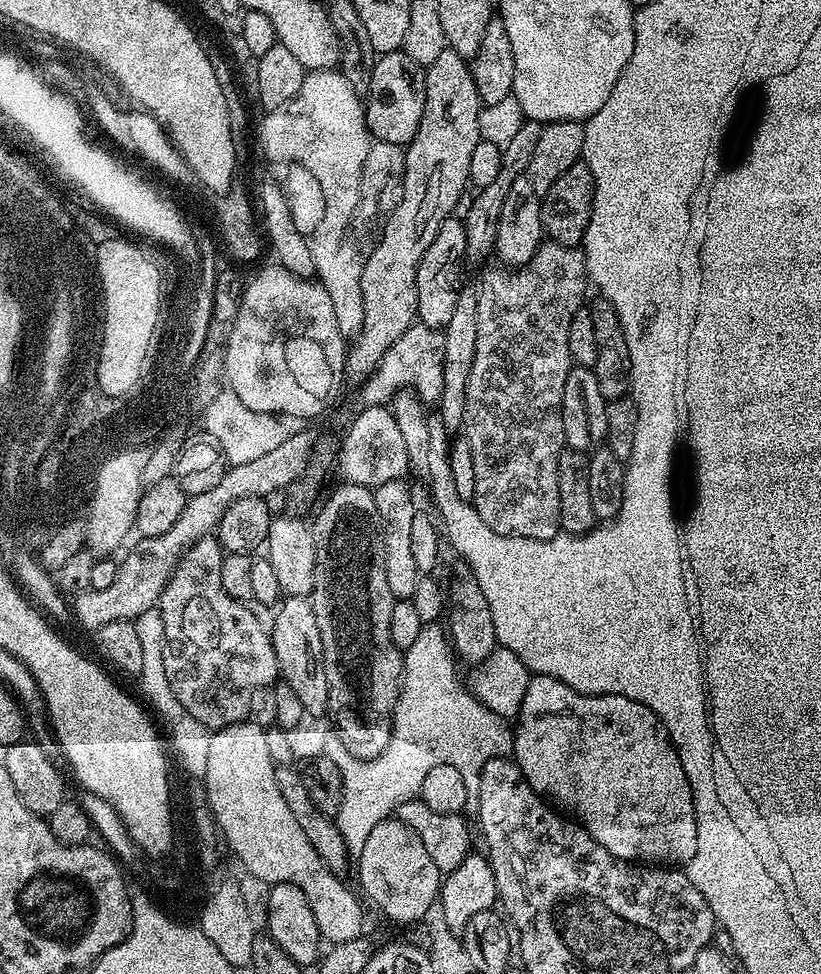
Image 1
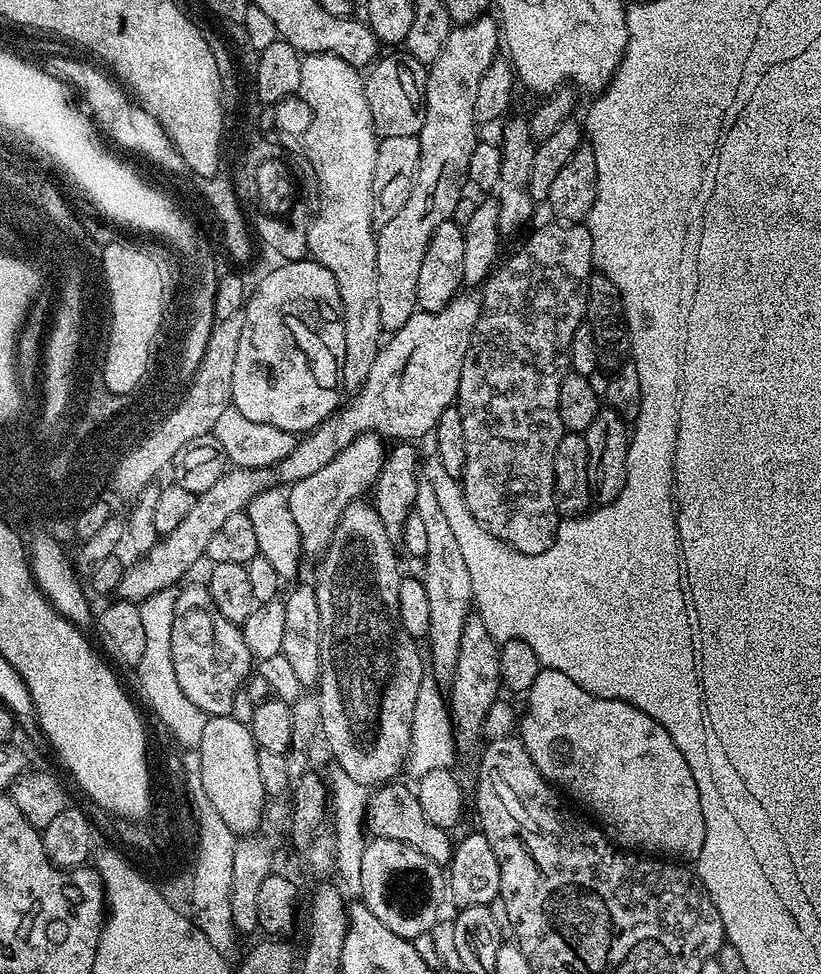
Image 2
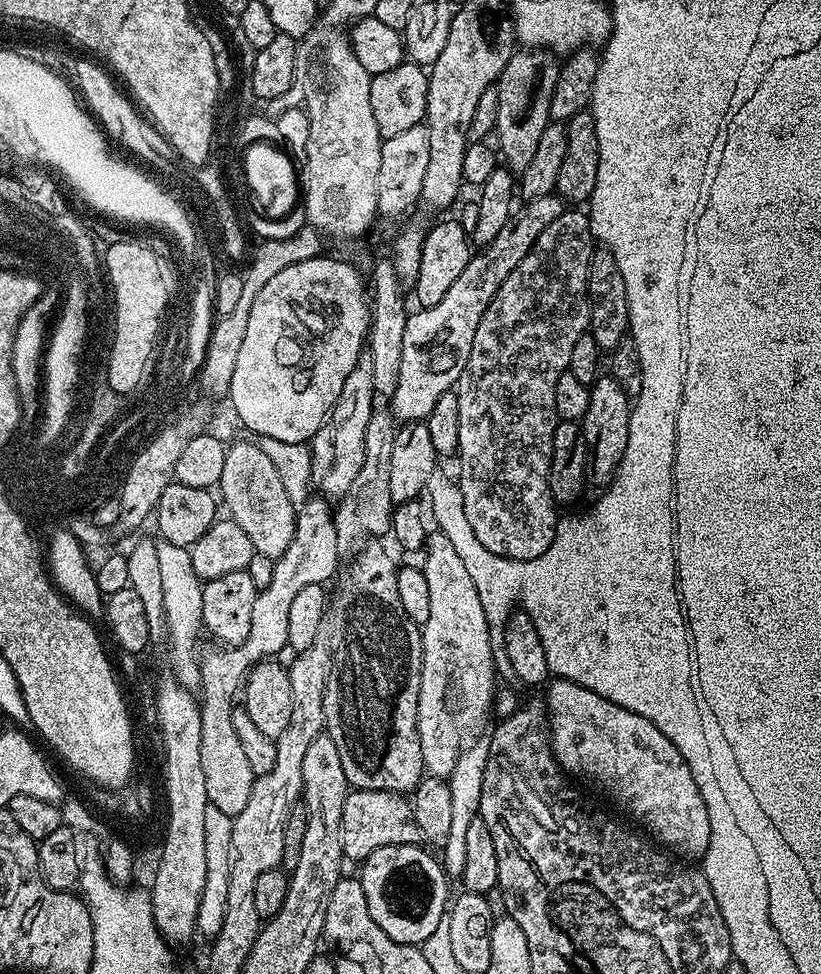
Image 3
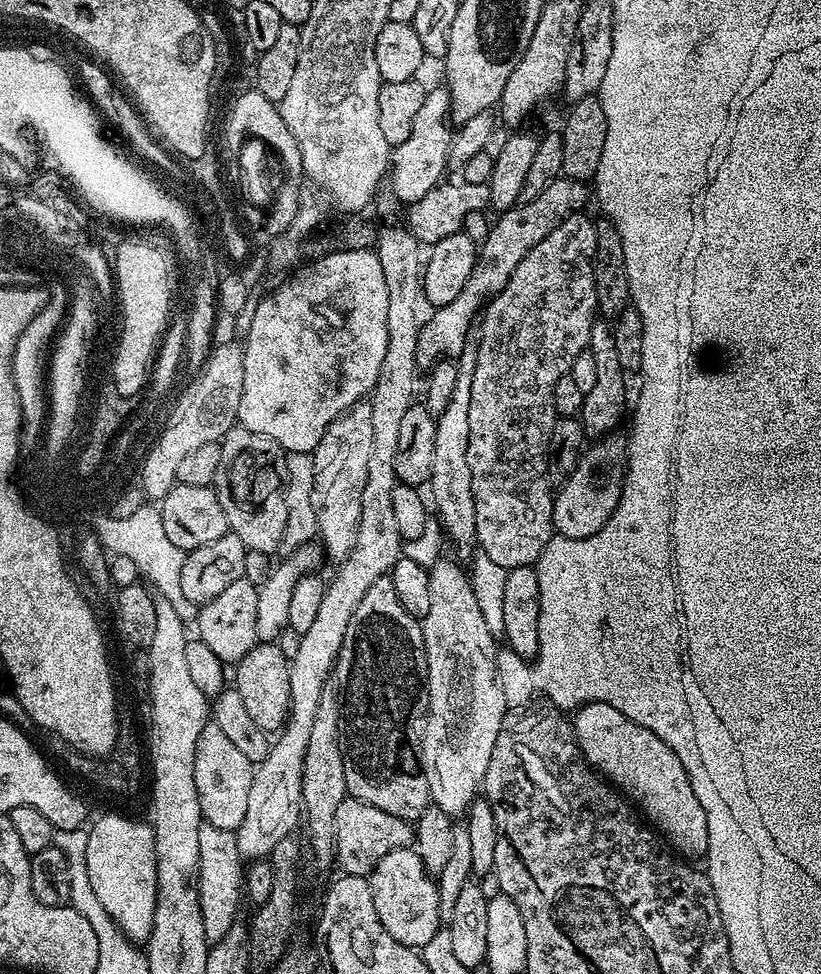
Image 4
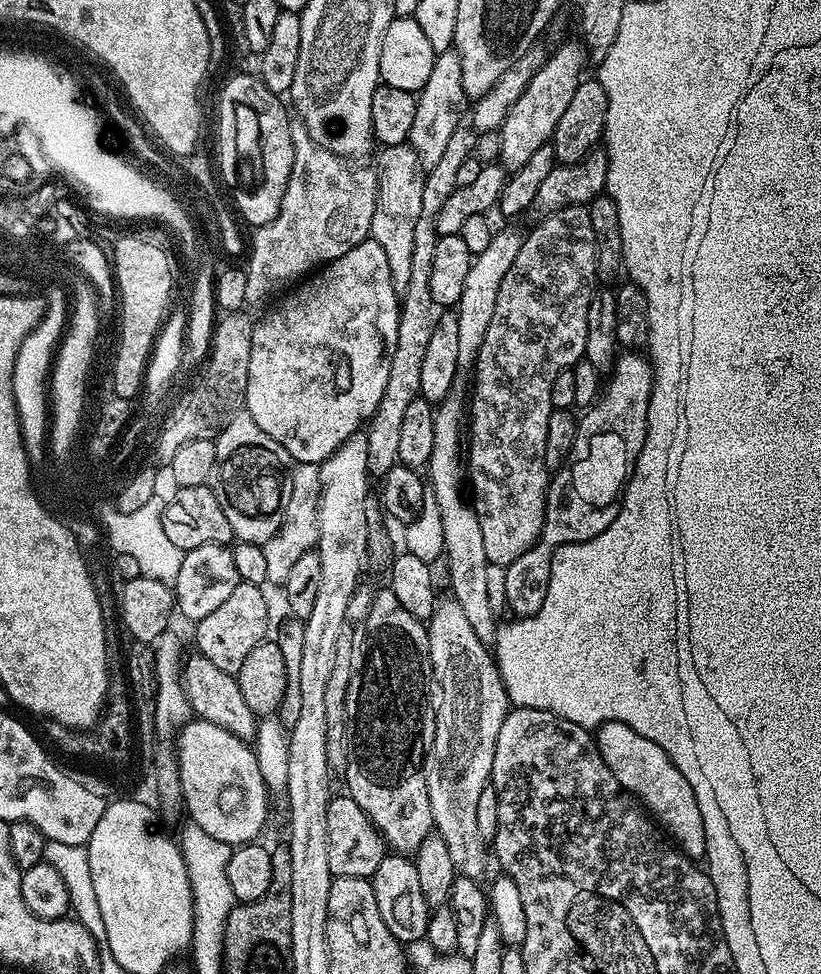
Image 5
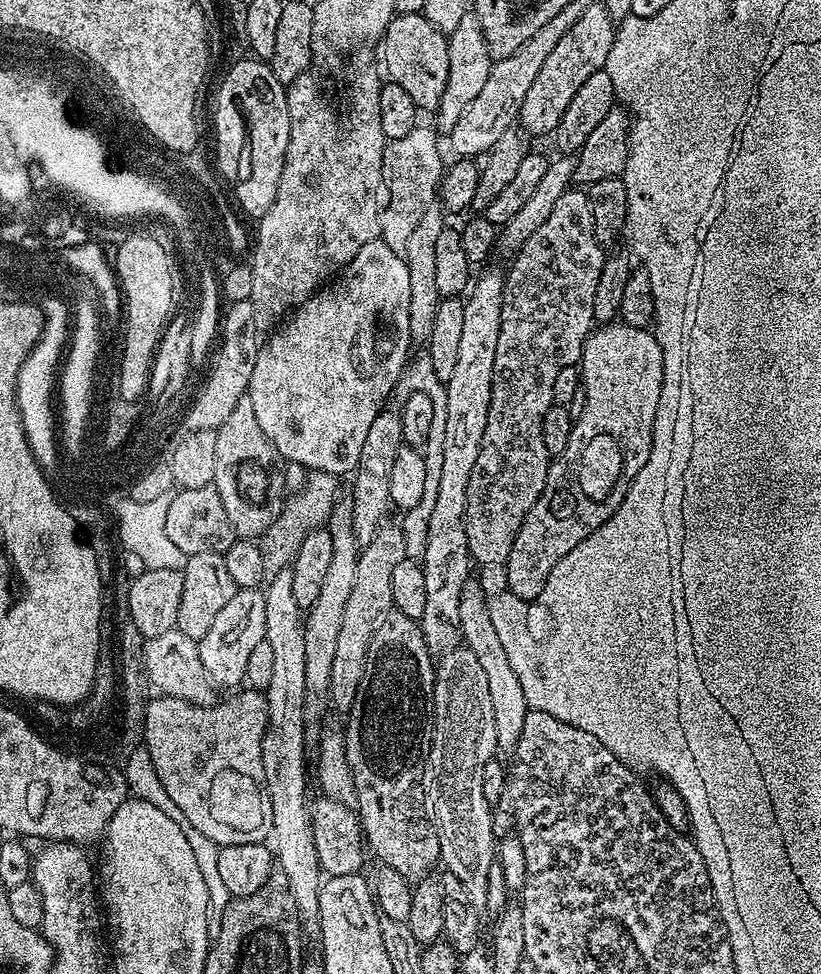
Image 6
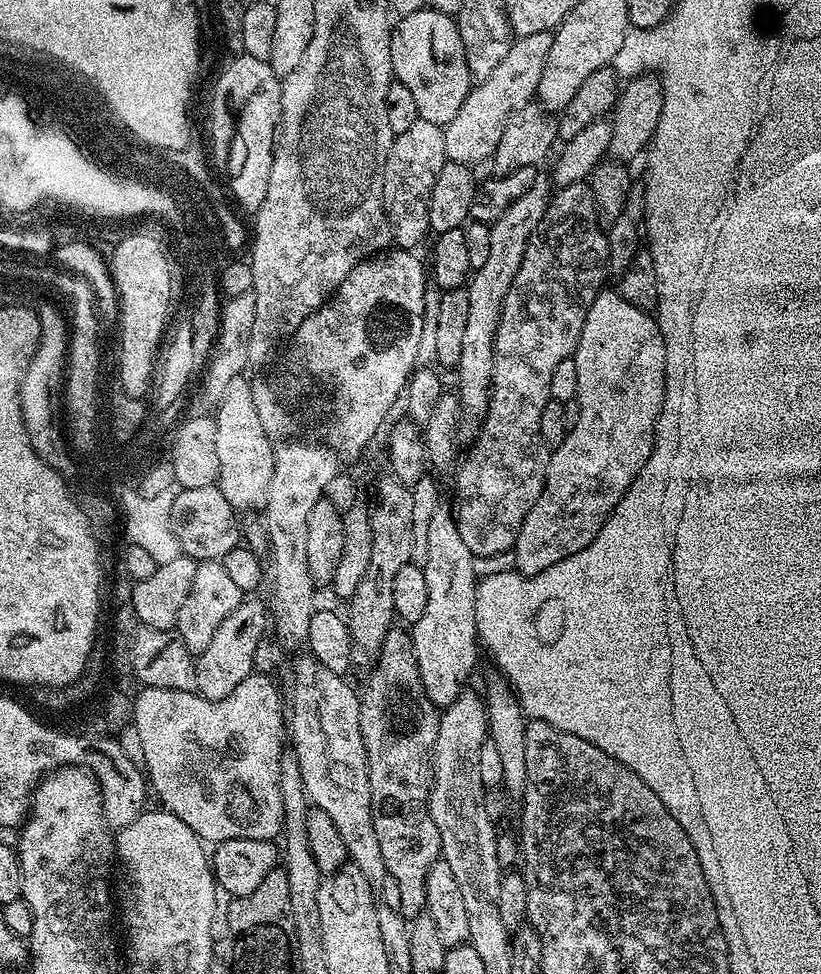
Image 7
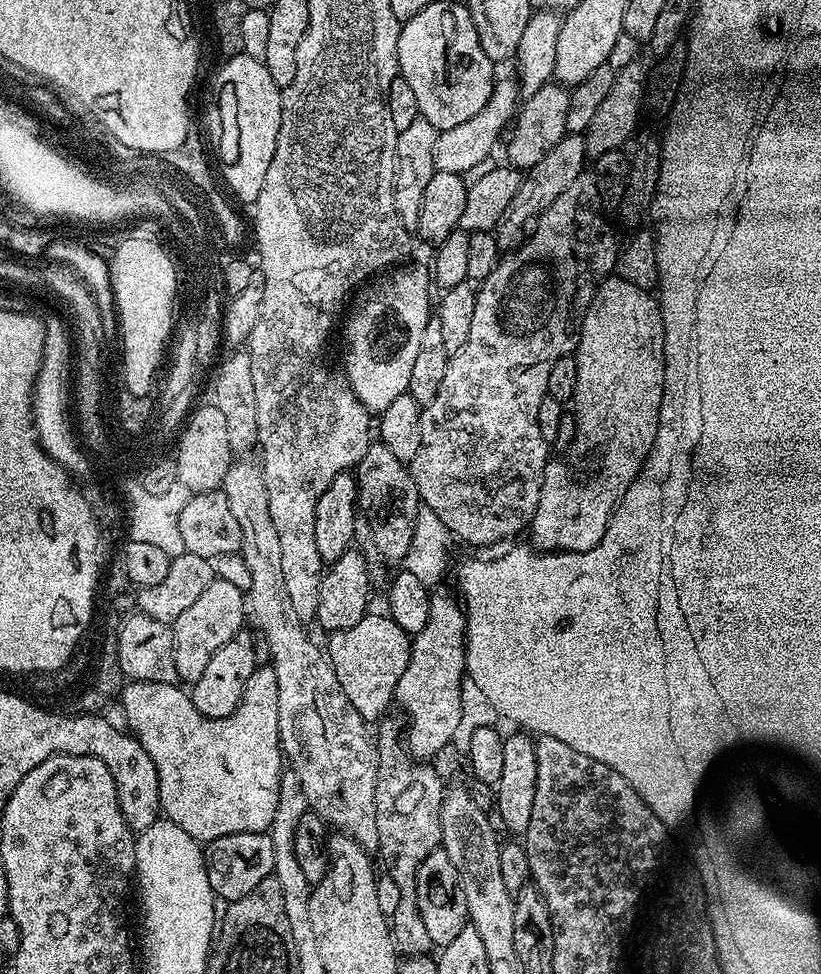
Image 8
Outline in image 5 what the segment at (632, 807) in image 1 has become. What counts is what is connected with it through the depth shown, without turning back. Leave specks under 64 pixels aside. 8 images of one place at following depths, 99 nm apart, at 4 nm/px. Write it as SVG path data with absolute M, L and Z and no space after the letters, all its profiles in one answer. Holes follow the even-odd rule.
M613 720L601 724L595 729L594 735L598 750L606 766L610 766L614 778L618 778L621 786L640 801L661 829L667 832L668 828L667 835L671 843L689 858L703 857L706 835L697 799L689 782L686 782L686 778L678 767L674 766L662 746L658 746L658 742L650 742L650 738L638 734L630 726Z

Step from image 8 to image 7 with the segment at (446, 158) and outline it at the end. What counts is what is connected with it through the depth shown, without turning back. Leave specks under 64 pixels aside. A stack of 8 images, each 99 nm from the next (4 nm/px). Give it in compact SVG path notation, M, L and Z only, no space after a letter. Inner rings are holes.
M543 32L542 34L526 34L525 36L516 36L512 41L510 50L506 50L506 58L494 66L490 78L479 81L468 93L466 102L462 102L462 110L454 114L454 118L449 124L443 125L444 130L444 155L453 164L467 164L476 166L479 160L495 157L496 147L502 138L502 130L510 126L514 114L518 110L526 110L528 104L536 100L536 91L538 82L542 78L542 66L546 66L546 54L550 54L552 45L552 32Z

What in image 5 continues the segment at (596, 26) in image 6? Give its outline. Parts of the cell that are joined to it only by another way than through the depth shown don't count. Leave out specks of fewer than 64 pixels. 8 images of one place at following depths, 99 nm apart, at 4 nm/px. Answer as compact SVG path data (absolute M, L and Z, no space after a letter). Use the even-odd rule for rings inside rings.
M579 39L568 40L556 50L554 48L543 66L536 71L534 78L530 78L526 90L522 90L522 98L518 98L514 106L510 106L510 114L506 114L498 130L498 137L500 136L498 163L505 173L511 174L522 170L530 154L536 153L542 145L551 141L554 130L562 119L562 113L570 107L574 90L578 90L587 64L590 64L588 49Z

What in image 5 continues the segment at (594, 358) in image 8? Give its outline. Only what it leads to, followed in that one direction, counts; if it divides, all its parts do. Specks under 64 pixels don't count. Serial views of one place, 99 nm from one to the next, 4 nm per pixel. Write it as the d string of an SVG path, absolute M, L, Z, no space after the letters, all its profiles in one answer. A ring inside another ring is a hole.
M632 350L617 355L610 369L612 381L603 385L602 395L594 406L579 417L572 452L551 477L539 540L533 548L526 550L526 554L522 554L522 558L514 558L514 562L503 569L504 600L513 617L533 616L542 610L555 549L563 544L586 542L602 534L602 530L614 522L616 503L621 499L648 433L652 366L645 357L643 360L638 355Z

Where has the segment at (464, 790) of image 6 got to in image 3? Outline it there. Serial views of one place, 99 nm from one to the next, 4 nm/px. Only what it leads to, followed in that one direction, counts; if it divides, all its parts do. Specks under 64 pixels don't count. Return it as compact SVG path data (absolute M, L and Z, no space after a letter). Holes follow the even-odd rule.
M437 530L429 531L428 534L428 543L424 548L424 552L426 554L426 564L424 568L424 573L426 574L426 586L430 590L430 618L426 618L426 622L422 625L422 635L424 637L424 649L422 650L422 666L424 669L422 670L422 678L420 679L420 689L418 690L418 722L416 725L418 726L418 734L420 735L420 745L422 746L422 762L424 763L425 773L429 776L438 776L441 778L447 778L452 775L452 771L454 770L454 762L458 762L458 758L460 757L460 751L464 749L464 747L481 731L480 728L484 723L488 720L488 712L490 716L490 709L494 704L494 697L497 695L498 691L498 683L496 684L496 660L492 657L492 637L494 637L494 632L489 628L489 624L487 622L486 613L482 610L481 599L478 598L477 587L474 586L474 581L470 578L470 574L465 569L465 564L462 563L462 558L460 555L457 555L457 551L454 550L453 543L450 542L450 538L446 538L446 534L444 532L439 532Z

